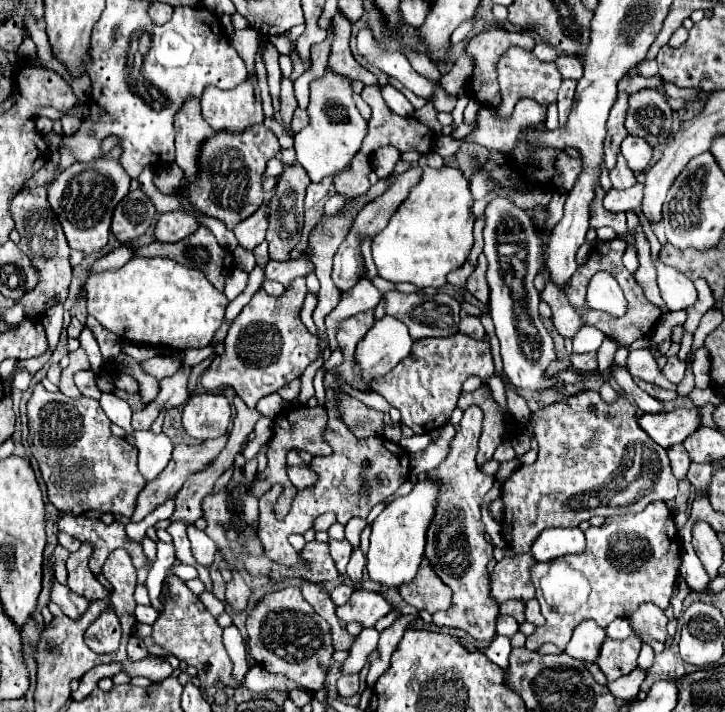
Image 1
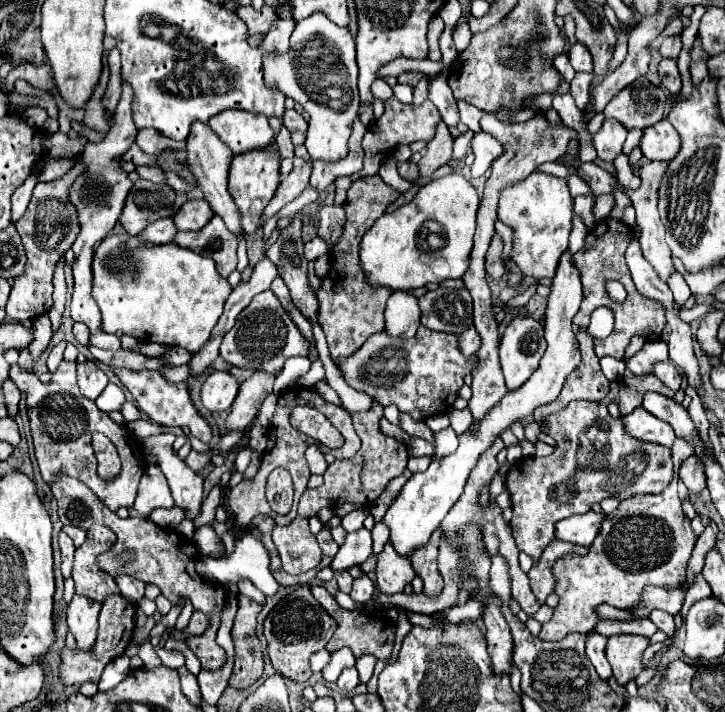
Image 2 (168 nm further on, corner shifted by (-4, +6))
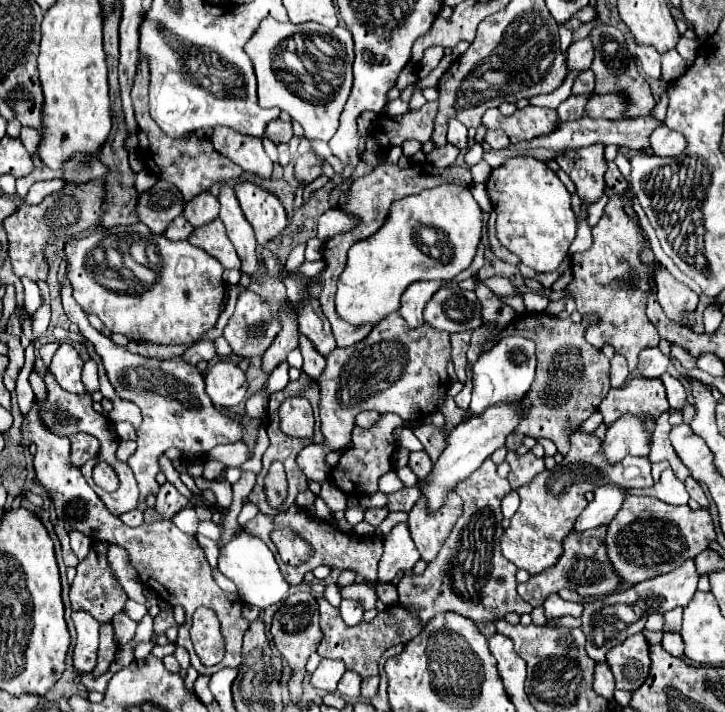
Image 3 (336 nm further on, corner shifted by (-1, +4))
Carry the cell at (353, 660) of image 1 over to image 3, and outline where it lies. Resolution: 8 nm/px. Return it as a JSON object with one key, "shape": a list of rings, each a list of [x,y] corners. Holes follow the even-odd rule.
{"shape":[[[322,660],[320,666],[316,668],[316,672],[312,674],[312,686],[326,690],[326,692],[334,692],[337,684],[344,674],[344,664],[342,660]]]}

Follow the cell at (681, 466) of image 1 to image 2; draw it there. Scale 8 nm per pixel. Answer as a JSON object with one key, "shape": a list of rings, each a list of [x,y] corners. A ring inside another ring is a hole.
{"shape":[[[689,456],[679,470],[679,478],[685,482],[685,486],[689,488],[689,492],[699,494],[705,488],[705,472],[703,472],[703,464],[695,458]]]}

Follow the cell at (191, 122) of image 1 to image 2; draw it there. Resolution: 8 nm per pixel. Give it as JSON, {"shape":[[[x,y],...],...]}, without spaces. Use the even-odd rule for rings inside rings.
{"shape":[[[195,122],[191,126],[191,134],[187,138],[187,160],[189,160],[189,168],[197,178],[199,188],[205,194],[205,200],[211,204],[213,212],[219,214],[225,222],[225,226],[229,228],[229,232],[233,232],[235,236],[243,236],[245,232],[241,232],[241,214],[237,212],[237,206],[233,204],[233,198],[229,196],[227,190],[227,178],[229,178],[229,164],[233,160],[233,154],[229,152],[229,148],[225,148],[225,144],[213,134],[213,130],[207,124]]]}

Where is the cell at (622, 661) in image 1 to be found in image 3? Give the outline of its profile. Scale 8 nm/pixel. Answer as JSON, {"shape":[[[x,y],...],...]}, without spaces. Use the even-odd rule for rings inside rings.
{"shape":[[[634,634],[618,646],[610,648],[606,654],[606,662],[616,676],[616,688],[634,692],[638,686],[642,686],[650,670],[648,642],[644,634]]]}

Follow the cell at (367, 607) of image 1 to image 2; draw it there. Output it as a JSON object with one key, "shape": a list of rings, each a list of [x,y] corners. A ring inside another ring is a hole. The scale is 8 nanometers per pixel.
{"shape":[[[387,542],[381,554],[376,555],[376,557],[377,588],[381,592],[385,592],[385,594],[403,592],[405,582],[415,578],[411,558],[409,556],[397,556],[397,552],[393,552],[393,544]]]}

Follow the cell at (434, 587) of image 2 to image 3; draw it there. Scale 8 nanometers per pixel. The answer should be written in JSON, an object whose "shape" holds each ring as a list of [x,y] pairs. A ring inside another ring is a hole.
{"shape":[[[448,494],[442,510],[438,512],[426,510],[422,498],[416,502],[416,506],[410,512],[408,526],[412,540],[426,564],[430,564],[430,560],[436,558],[438,550],[442,548],[442,542],[450,534],[460,514],[462,514],[462,498],[458,494]]]}

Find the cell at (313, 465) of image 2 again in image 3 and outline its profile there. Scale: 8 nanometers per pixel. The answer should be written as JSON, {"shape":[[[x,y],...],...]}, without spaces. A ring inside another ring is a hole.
{"shape":[[[392,312],[376,324],[362,342],[348,348],[334,348],[326,360],[326,368],[318,378],[324,444],[306,446],[298,454],[300,470],[314,482],[330,478],[330,466],[324,462],[324,456],[350,444],[350,432],[358,412],[376,410],[380,414],[398,414],[404,420],[426,420],[426,416],[438,408],[442,388],[448,388],[446,366],[450,362],[450,336],[430,330],[426,324],[410,330],[406,322]]]}

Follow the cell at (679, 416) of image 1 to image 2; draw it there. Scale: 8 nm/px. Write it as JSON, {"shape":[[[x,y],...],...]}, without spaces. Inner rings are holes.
{"shape":[[[635,408],[631,414],[621,416],[621,420],[623,420],[629,436],[633,436],[641,442],[653,442],[653,444],[661,444],[661,446],[671,448],[671,444],[677,438],[673,428],[669,428],[669,424],[655,418],[645,408]]]}

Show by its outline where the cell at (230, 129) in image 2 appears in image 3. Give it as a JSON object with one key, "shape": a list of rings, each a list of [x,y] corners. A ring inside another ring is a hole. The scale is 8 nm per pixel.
{"shape":[[[216,126],[212,134],[212,144],[220,154],[230,158],[242,170],[258,174],[262,178],[270,178],[272,160],[264,152],[262,138],[244,136],[228,126]]]}

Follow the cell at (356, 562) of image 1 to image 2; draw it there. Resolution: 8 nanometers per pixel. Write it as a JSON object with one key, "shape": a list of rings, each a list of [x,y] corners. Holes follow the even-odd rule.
{"shape":[[[363,574],[361,578],[357,578],[357,580],[353,582],[351,592],[349,592],[351,600],[353,600],[355,604],[361,604],[361,606],[365,606],[365,604],[371,600],[371,594],[373,594],[373,582],[371,582],[371,578],[369,578],[367,574]]]}

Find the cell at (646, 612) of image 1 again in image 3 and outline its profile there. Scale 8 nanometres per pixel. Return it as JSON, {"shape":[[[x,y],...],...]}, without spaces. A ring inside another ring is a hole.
{"shape":[[[674,608],[664,614],[664,630],[666,632],[680,632],[682,626],[682,608]]]}

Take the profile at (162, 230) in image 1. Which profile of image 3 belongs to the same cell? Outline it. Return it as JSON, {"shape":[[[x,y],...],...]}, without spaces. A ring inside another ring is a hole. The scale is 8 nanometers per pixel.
{"shape":[[[202,192],[198,194],[198,198],[192,198],[190,202],[186,202],[184,206],[184,218],[194,226],[202,226],[202,224],[208,224],[212,220],[218,218],[218,200],[216,196],[212,196],[210,192]]]}

